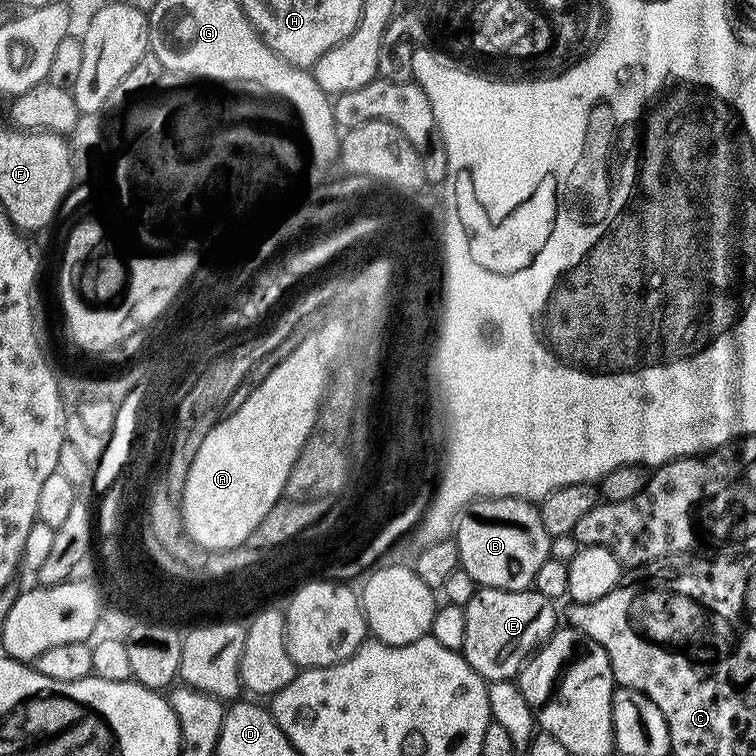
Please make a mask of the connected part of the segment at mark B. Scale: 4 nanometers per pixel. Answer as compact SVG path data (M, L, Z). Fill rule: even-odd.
M514 497L481 498L463 514L456 517L454 539L460 555L460 568L474 578L481 588L501 588L511 592L523 592L532 588L534 574L542 562L546 562L552 551L552 537L546 526L542 526L539 507L533 501Z

